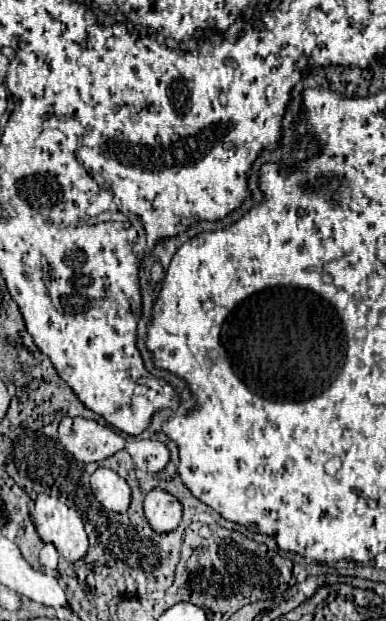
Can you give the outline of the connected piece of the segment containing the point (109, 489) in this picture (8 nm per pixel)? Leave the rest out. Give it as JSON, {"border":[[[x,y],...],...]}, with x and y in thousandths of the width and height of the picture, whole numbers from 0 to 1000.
{"border":[[[251,752],[236,765],[236,787],[251,807],[282,823],[329,823],[339,810],[339,787],[293,755]]]}

